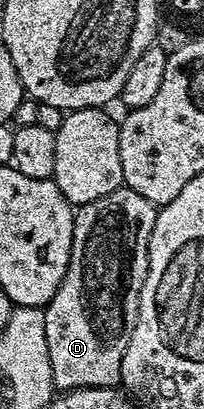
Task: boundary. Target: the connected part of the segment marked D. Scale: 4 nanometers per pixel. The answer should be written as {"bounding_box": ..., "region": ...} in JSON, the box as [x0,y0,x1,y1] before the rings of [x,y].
{"bounding_box":[44,184,159,391],"region":[[[124,184],[108,192],[108,196],[100,196],[100,200],[77,207],[68,268],[56,296],[44,307],[44,336],[48,336],[48,360],[52,360],[55,391],[114,388],[121,383],[124,352],[136,324],[140,288],[148,272],[148,240],[158,212],[159,207]]]}

